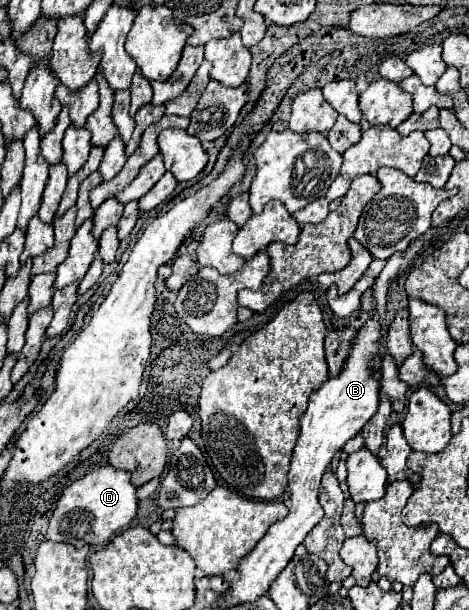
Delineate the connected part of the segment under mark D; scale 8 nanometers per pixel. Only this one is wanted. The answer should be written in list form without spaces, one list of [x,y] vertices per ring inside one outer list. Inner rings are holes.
[[[103,464],[63,490],[51,516],[47,538],[53,542],[69,542],[73,546],[101,546],[129,526],[129,522],[137,516],[137,508],[137,488],[131,484],[131,476],[111,464]]]

